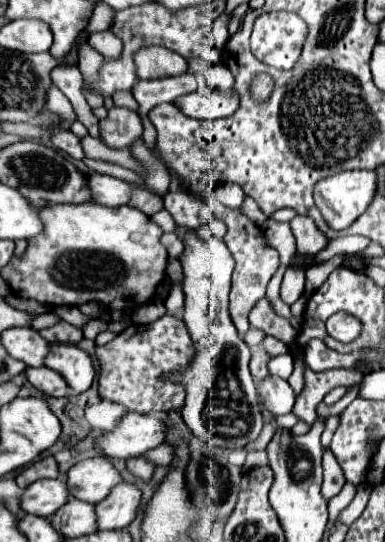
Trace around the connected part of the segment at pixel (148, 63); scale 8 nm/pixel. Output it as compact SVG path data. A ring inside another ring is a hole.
M150 46L136 52L136 72L140 80L180 76L188 72L188 62L172 50Z

